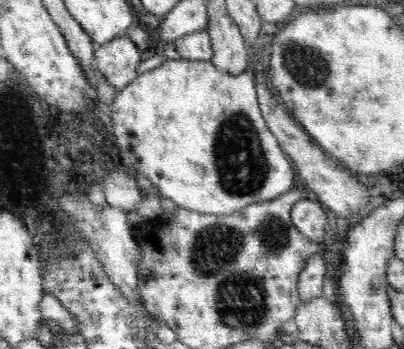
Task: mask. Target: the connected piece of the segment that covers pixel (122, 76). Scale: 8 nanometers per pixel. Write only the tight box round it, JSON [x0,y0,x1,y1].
[93,34,142,90]

